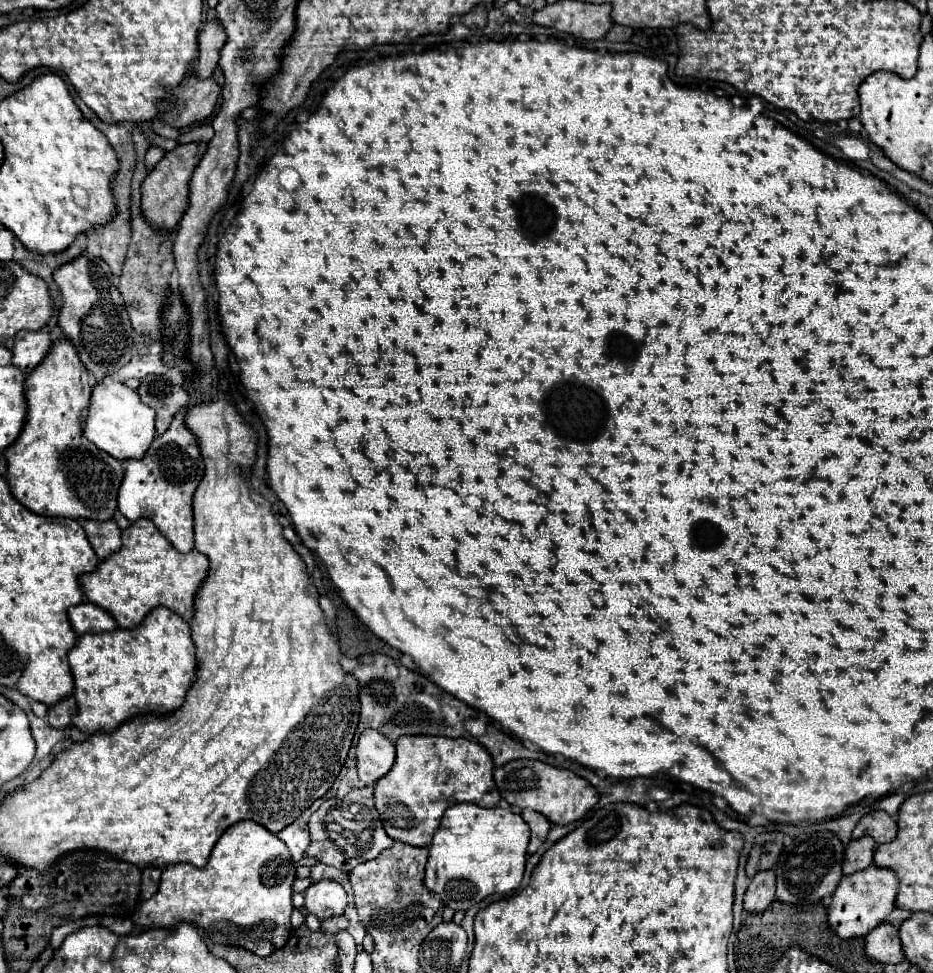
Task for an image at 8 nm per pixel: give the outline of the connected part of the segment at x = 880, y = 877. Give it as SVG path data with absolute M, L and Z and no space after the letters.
M869 865L865 871L857 871L853 875L843 877L827 907L829 925L835 929L835 933L841 939L867 935L873 927L883 923L887 915L895 909L897 887L899 887L897 873L889 871L887 867L877 867L877 865Z

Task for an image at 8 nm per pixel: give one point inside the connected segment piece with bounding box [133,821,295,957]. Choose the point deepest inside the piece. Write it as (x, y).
(243, 896)

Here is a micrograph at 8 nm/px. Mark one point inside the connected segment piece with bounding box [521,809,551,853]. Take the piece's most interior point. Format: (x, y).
(539, 825)

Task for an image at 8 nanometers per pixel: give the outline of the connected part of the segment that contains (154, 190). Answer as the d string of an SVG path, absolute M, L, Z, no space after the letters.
M187 143L175 147L173 151L167 151L165 157L155 165L155 169L145 177L141 185L141 213L145 215L145 221L149 225L163 229L163 235L167 235L169 229L177 227L179 219L183 217L189 205L189 181L205 149L207 143Z

